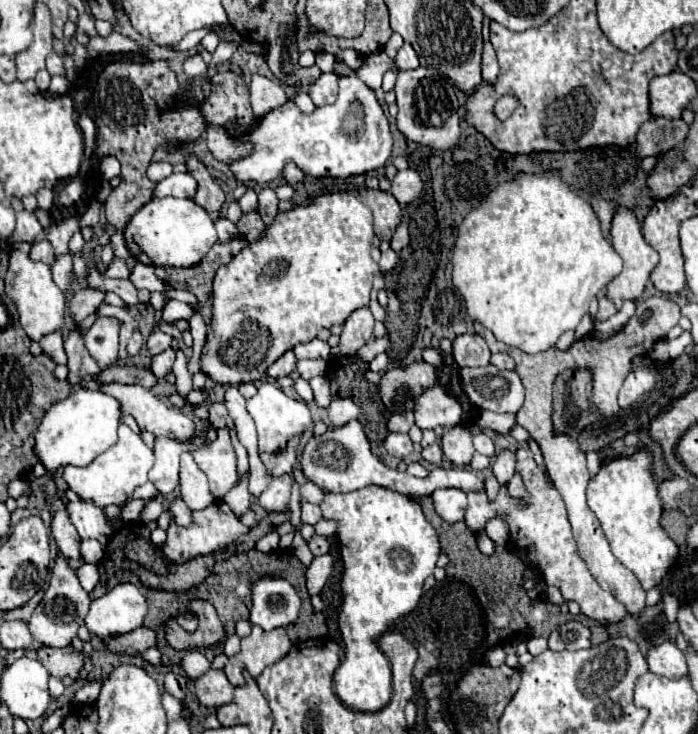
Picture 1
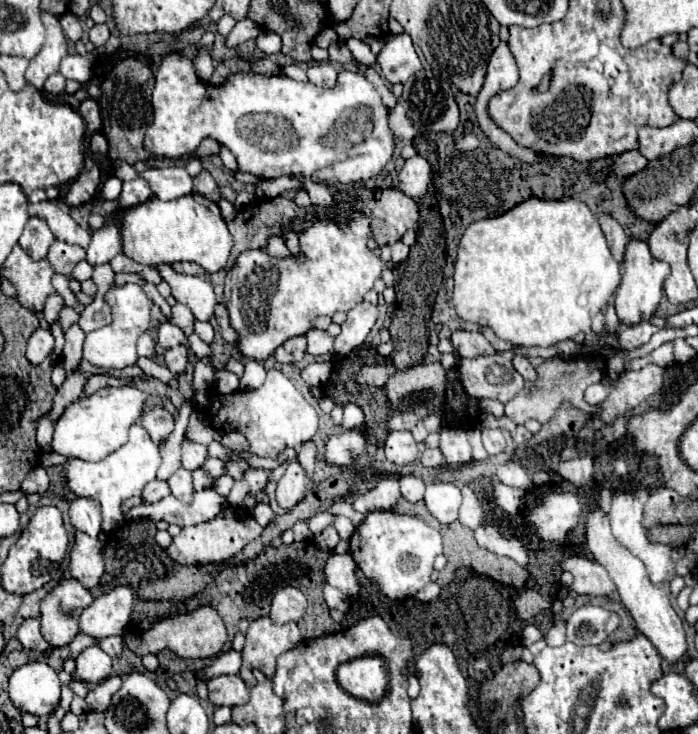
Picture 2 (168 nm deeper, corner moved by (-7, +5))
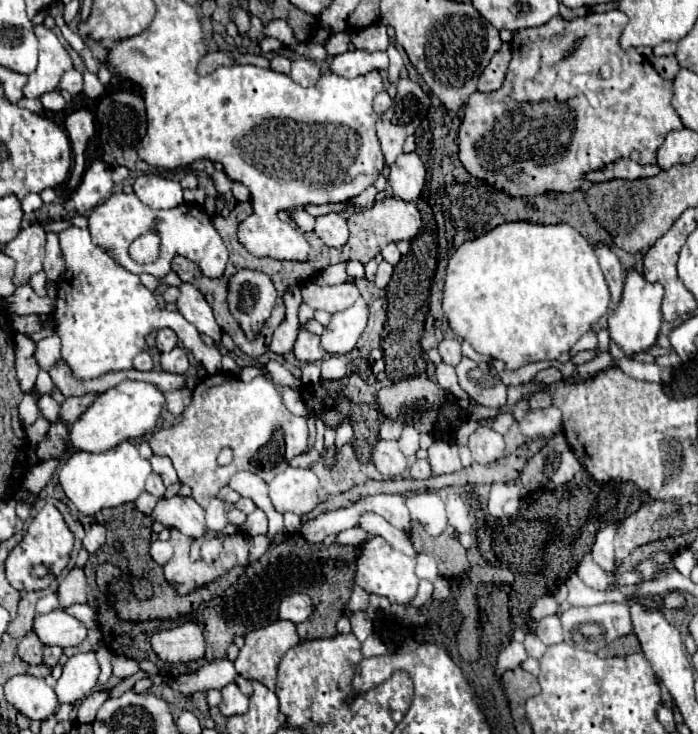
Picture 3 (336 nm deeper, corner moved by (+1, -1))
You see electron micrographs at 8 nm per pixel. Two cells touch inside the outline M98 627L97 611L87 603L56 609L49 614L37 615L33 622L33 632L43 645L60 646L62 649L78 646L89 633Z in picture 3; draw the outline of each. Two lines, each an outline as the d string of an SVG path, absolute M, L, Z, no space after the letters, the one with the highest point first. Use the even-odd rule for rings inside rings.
M72 604L70 606L67 606L67 609L63 609L63 611L82 621L82 623L87 625L88 629L99 629L97 621L97 611L94 607L90 607L89 604Z
M56 609L49 614L37 615L33 622L33 632L43 645L60 646L64 649L81 644L87 638L89 629L63 609Z

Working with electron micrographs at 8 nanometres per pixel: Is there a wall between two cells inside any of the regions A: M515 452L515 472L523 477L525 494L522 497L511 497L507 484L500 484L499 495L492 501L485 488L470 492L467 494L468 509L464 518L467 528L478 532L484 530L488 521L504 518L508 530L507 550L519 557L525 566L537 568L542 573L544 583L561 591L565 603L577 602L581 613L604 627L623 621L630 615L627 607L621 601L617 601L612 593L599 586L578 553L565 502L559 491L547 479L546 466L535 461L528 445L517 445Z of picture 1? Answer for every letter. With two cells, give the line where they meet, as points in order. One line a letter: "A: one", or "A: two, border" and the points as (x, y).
A: one

